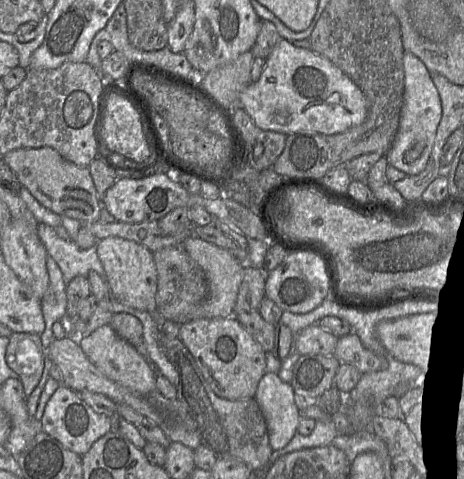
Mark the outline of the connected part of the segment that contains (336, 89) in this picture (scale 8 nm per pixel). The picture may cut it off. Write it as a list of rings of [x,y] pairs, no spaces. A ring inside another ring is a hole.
[[[281,38],[256,82],[240,94],[239,105],[262,130],[290,135],[316,132],[333,135],[360,125],[368,114],[368,100],[361,89],[336,65],[311,49],[294,46]]]

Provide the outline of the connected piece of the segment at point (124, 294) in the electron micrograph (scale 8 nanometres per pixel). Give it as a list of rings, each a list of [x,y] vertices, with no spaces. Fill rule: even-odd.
[[[120,237],[97,241],[97,255],[105,271],[111,296],[118,302],[142,311],[156,310],[157,272],[153,253],[145,246]]]

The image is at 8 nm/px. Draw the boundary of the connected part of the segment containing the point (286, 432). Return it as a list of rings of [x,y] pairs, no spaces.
[[[266,372],[254,398],[266,420],[271,448],[274,451],[284,448],[297,432],[301,419],[292,385],[282,381],[277,374]]]

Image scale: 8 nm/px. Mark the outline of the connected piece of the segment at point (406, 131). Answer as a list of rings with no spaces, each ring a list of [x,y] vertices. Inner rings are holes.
[[[404,51],[403,68],[404,92],[399,125],[385,157],[390,166],[411,176],[422,172],[427,165],[441,119],[442,107],[439,93],[424,63],[412,53]]]

